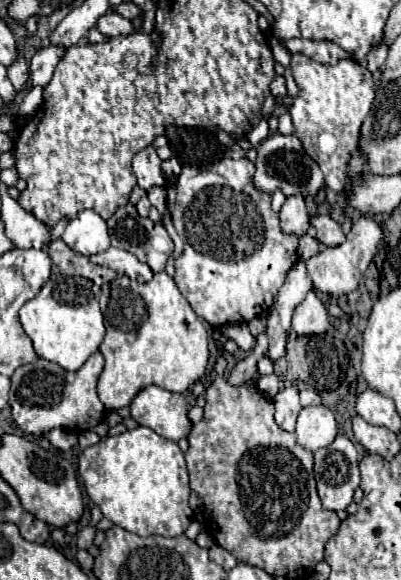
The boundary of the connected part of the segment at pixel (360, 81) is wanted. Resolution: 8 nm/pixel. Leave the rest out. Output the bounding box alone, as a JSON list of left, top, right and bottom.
[289,54,375,192]

